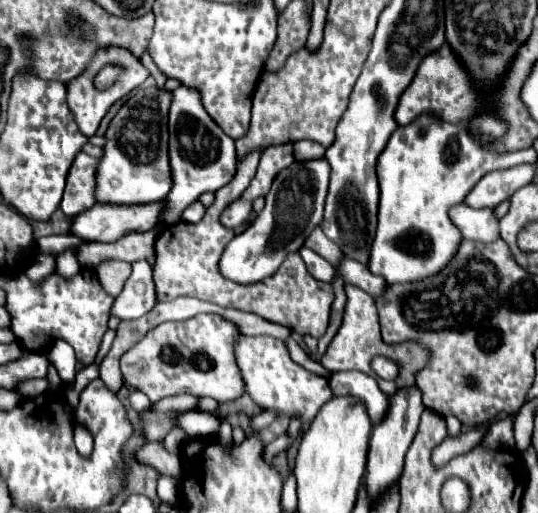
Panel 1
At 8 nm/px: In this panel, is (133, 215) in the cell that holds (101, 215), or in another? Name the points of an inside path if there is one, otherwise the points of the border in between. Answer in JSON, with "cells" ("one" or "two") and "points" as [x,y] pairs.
{"cells":"one","points":[[117,212]]}

